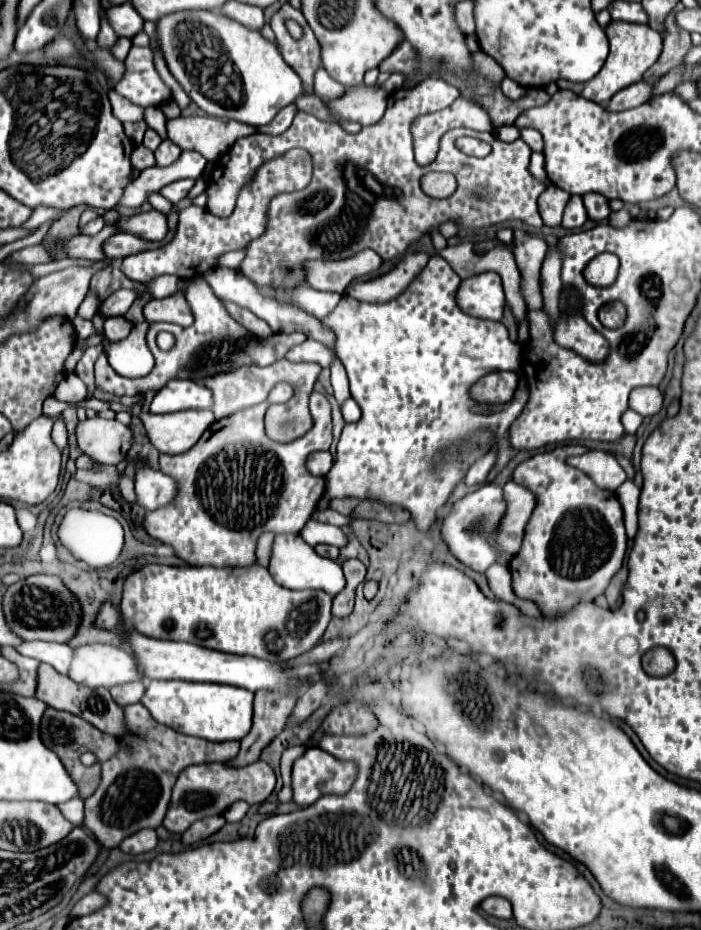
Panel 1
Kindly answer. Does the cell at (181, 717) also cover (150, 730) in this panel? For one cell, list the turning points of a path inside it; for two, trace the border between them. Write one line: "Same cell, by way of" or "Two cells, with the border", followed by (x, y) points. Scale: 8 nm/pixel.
Two cells, with the border (141, 703), (145, 710), (148, 710), (153, 715), (156, 721), (184, 735), (201, 737), (213, 742), (239, 740)

